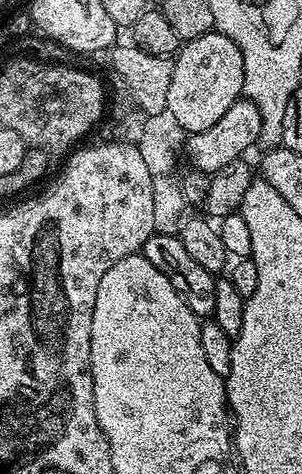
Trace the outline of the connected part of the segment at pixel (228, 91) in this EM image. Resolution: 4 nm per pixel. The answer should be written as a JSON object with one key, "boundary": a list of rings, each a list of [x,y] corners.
{"boundary":[[[210,32],[205,35],[201,35],[198,38],[186,41],[184,45],[177,50],[175,57],[173,58],[173,71],[171,72],[171,88],[167,91],[167,111],[175,116],[175,120],[185,130],[186,135],[192,135],[199,132],[204,132],[207,128],[210,128],[213,124],[218,123],[223,117],[223,112],[227,112],[227,108],[231,108],[233,102],[238,101],[243,94],[243,52],[239,52],[239,48],[233,40],[227,36],[216,32]]]}

